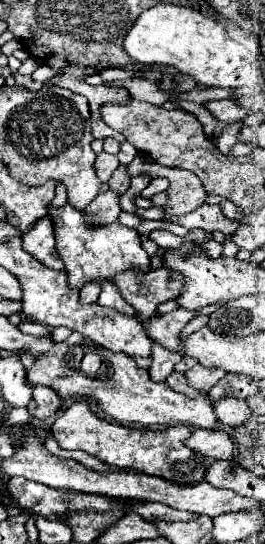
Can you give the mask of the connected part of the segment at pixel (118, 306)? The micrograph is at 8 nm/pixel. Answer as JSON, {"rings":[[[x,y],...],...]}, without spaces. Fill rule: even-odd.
{"rings":[[[103,282],[101,286],[103,286],[103,292],[101,292],[99,300],[97,300],[101,306],[115,308],[117,312],[121,312],[121,314],[125,314],[125,316],[135,316],[135,308],[131,308],[131,306],[123,300],[123,296],[121,296],[119,290],[117,290],[117,286],[107,284],[107,282]]]}

